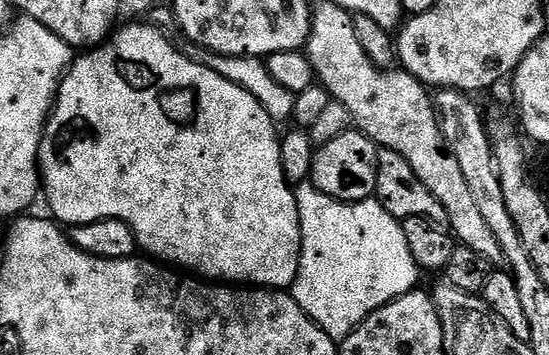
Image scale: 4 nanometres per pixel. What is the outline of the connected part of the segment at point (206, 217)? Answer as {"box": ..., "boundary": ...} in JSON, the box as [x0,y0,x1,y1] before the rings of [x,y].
{"box":[38,23,302,290],"boundary":[[[152,23],[126,25],[117,30],[96,49],[75,56],[65,77],[58,84],[58,95],[46,132],[42,134],[38,152],[40,185],[44,190],[44,201],[50,204],[53,220],[66,227],[87,225],[97,221],[116,219],[122,221],[134,232],[137,248],[143,254],[157,259],[170,267],[189,271],[202,279],[214,283],[245,283],[250,287],[289,290],[294,284],[302,250],[302,224],[298,210],[299,198],[294,197],[291,182],[286,180],[284,167],[280,163],[279,126],[260,107],[260,103],[244,87],[216,75],[207,65],[188,59],[179,51],[175,42],[167,39]]]}

